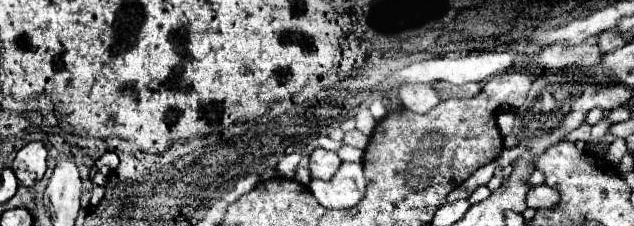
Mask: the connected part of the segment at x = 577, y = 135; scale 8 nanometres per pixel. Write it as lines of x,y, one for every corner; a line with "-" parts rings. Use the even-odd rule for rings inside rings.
583,123
579,129
575,129
570,132
565,137
564,141
583,141
583,143
587,143
587,139
589,139
589,137
591,137
591,125
589,125
589,123

